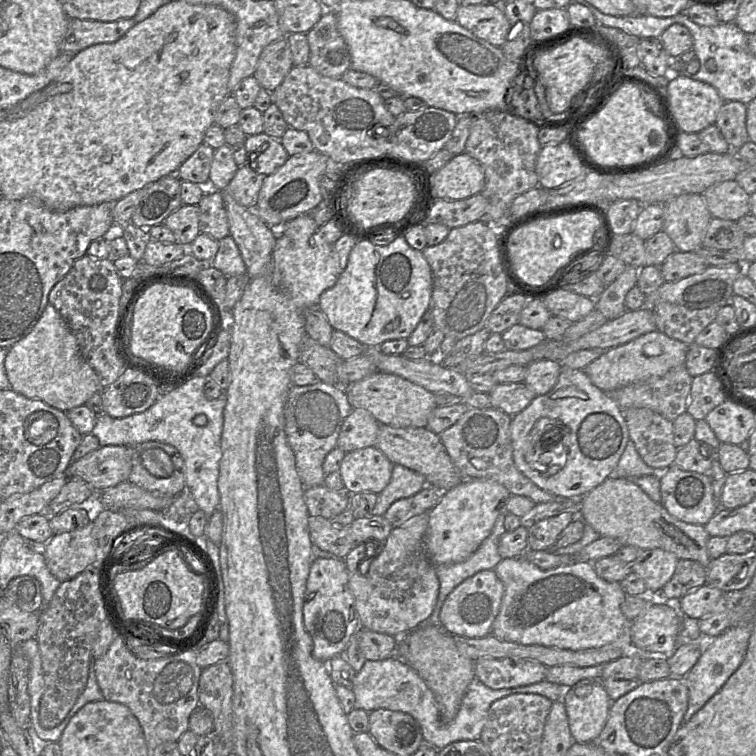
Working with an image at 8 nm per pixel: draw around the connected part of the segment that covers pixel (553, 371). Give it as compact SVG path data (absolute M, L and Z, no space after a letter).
M549 359L533 361L526 367L523 382L536 396L548 393L556 384L562 370L558 361Z

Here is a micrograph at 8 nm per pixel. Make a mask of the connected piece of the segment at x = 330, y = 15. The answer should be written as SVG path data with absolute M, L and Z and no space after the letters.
M325 9L320 20L306 35L310 49L308 64L319 74L340 78L350 69L349 49L339 33L334 10Z

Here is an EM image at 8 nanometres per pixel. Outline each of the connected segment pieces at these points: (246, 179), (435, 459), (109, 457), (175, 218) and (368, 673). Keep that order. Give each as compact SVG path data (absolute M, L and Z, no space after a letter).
M245 164L238 168L226 190L240 205L254 208L263 180L263 175L256 173Z
M380 424L375 446L382 451L393 464L399 464L422 474L427 486L444 493L464 481L454 467L439 435L423 427L393 427Z
M107 445L73 460L66 470L67 478L80 478L101 492L128 481L132 469L132 448Z
M182 205L163 222L170 229L177 244L191 244L200 234L198 205Z
M398 656L378 661L366 660L354 677L352 691L355 695L354 708L356 709L365 710L368 713L377 709L388 709L412 716L420 725L424 743L437 750L456 741L479 740L492 703L509 694L517 694L513 688L491 689L475 677L468 685L455 719L445 724L440 719L432 691L417 672Z

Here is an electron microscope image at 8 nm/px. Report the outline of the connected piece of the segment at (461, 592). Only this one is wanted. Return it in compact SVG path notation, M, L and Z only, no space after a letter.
M494 569L482 570L465 579L446 597L439 613L442 627L451 635L481 638L491 634L492 624L498 615L504 586Z

